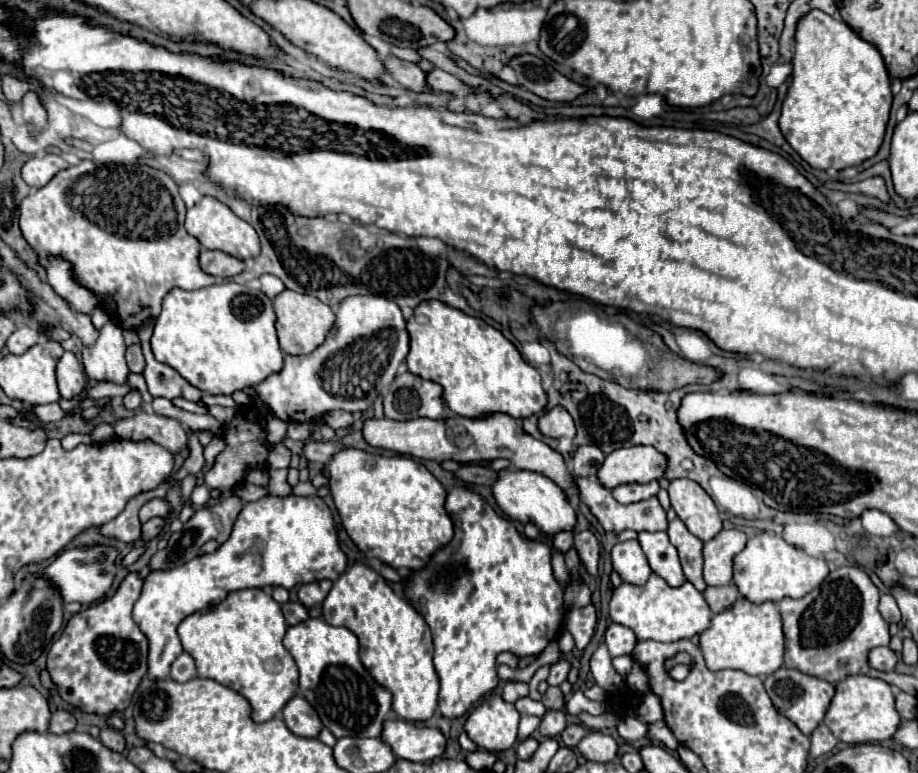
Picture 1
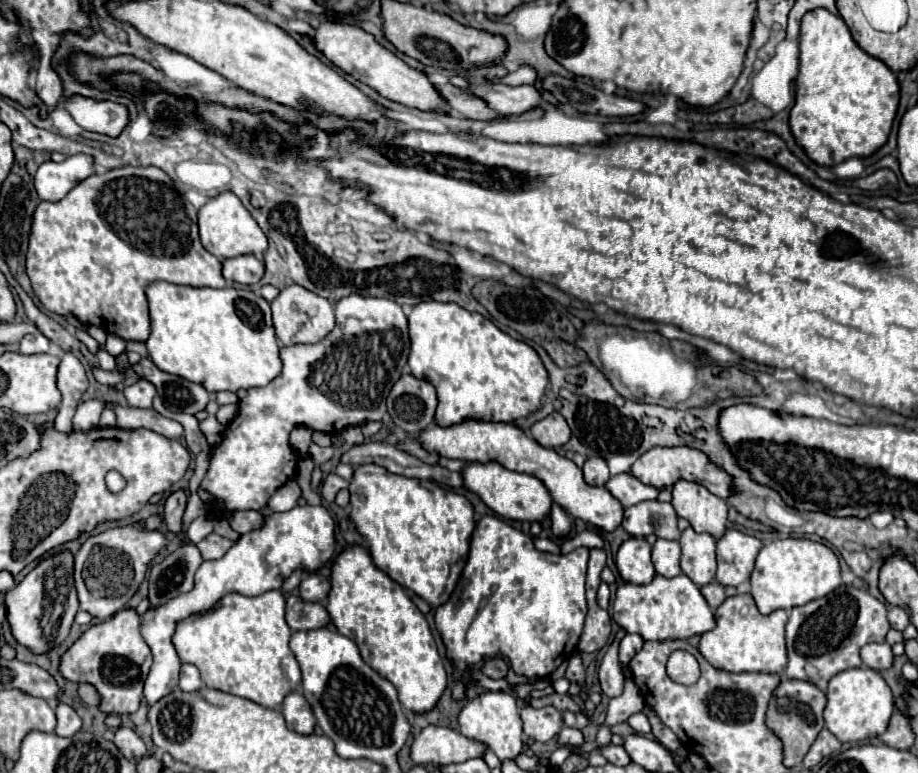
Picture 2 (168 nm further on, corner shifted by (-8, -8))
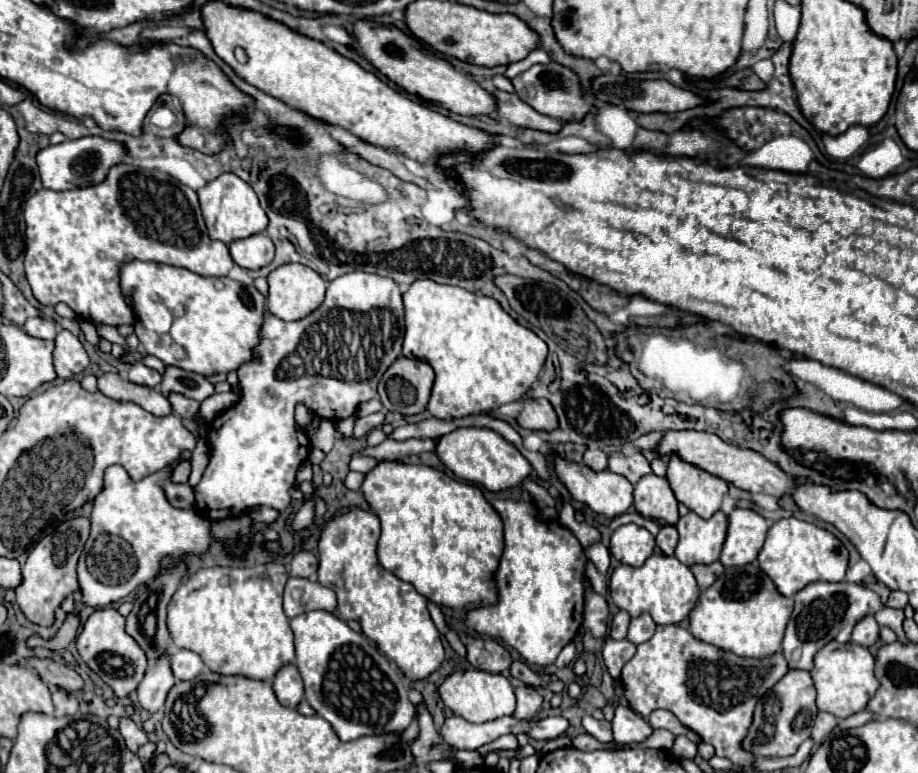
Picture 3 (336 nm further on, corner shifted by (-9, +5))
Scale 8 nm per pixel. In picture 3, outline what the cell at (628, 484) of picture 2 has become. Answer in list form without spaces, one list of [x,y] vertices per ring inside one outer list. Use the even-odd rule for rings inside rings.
[[[634,453],[632,457],[618,457],[618,455],[610,455],[608,461],[608,469],[612,473],[618,473],[622,477],[626,477],[632,485],[636,485],[644,475],[650,475],[650,463],[642,453]]]

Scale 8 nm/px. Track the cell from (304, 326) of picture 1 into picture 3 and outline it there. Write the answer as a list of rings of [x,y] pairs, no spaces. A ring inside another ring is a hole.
[[[288,263],[268,275],[268,285],[268,311],[282,321],[298,321],[302,317],[308,317],[314,309],[318,309],[318,305],[322,305],[328,281],[306,265]]]

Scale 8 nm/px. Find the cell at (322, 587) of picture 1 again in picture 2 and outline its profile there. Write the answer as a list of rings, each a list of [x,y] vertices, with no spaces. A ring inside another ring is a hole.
[[[307,574],[299,584],[299,596],[307,602],[323,602],[329,594],[329,580],[321,574]]]

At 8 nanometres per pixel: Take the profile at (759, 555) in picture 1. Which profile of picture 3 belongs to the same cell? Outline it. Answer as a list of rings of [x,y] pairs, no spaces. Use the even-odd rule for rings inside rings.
[[[788,517],[770,527],[764,547],[758,553],[758,565],[784,597],[792,597],[814,581],[842,581],[848,567],[848,551],[830,531],[796,517]]]

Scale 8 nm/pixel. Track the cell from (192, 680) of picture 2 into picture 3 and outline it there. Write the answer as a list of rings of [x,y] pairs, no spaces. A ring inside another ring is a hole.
[[[176,649],[170,657],[170,665],[172,665],[174,677],[180,681],[194,679],[204,669],[202,659],[194,651],[186,651],[186,649]]]

